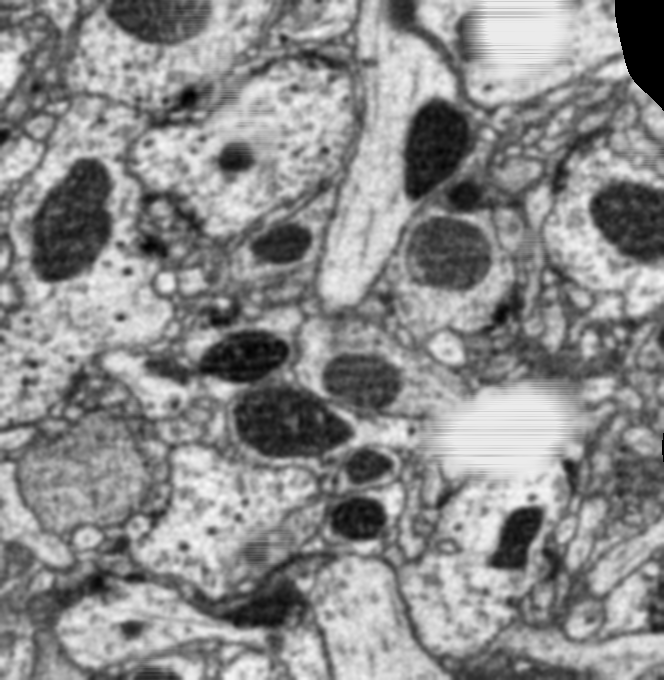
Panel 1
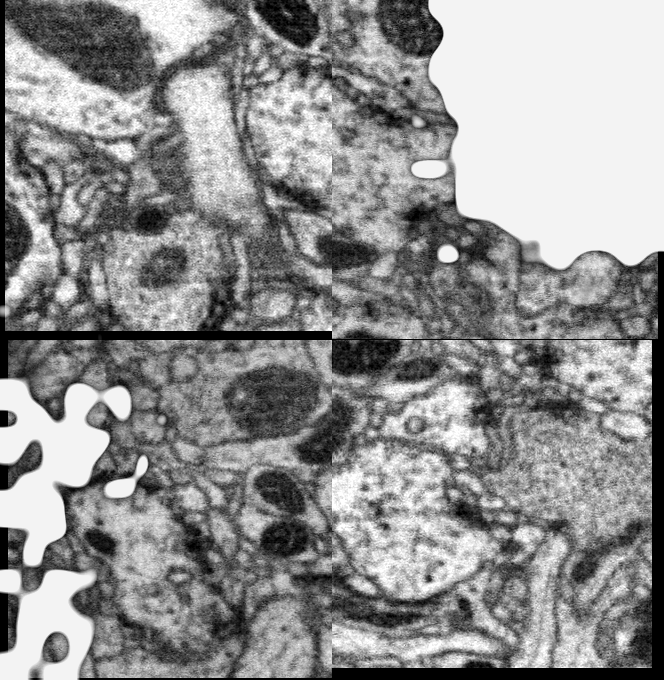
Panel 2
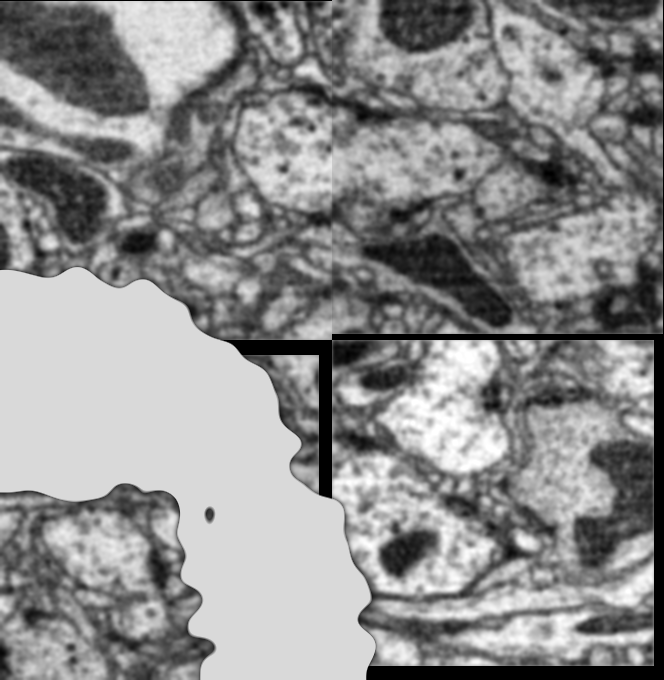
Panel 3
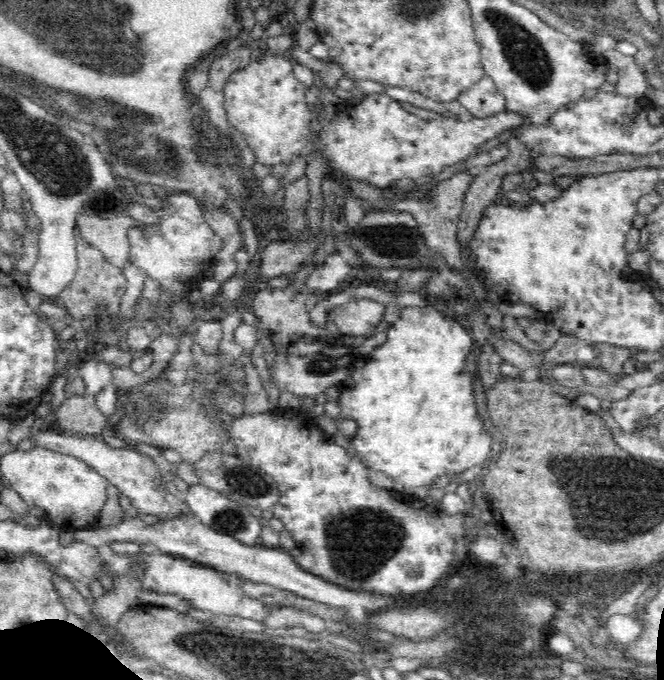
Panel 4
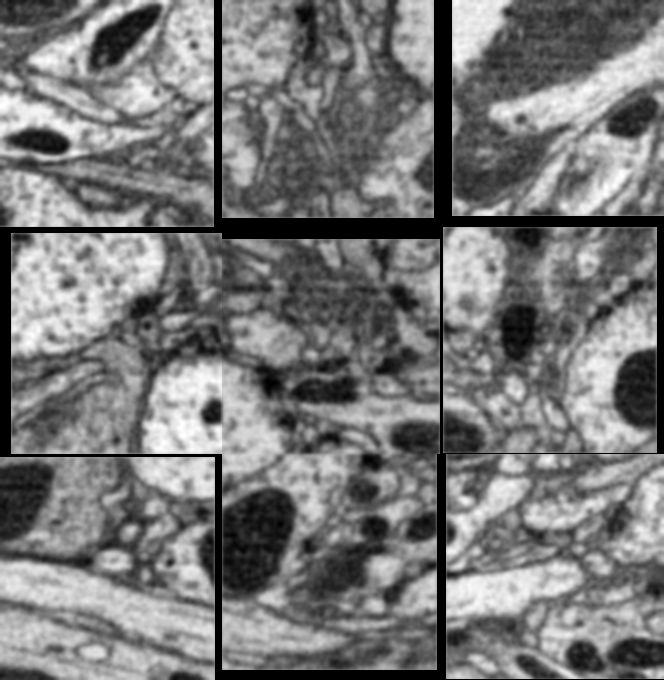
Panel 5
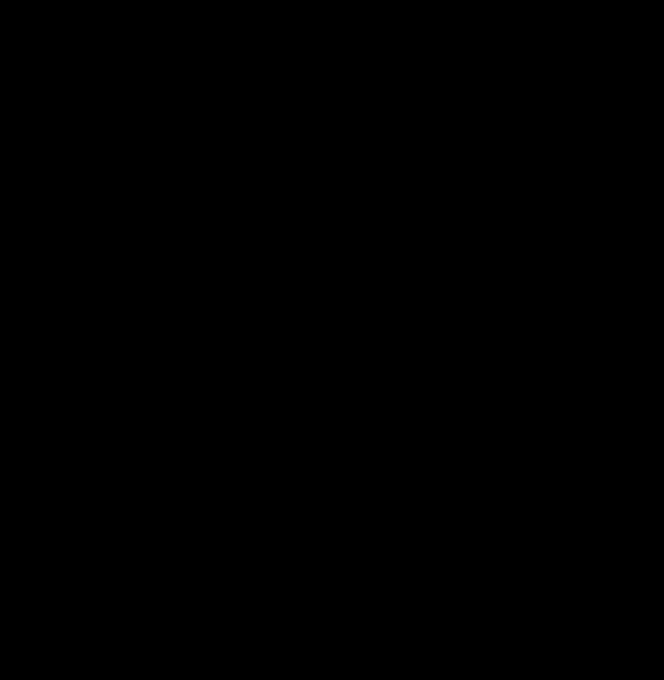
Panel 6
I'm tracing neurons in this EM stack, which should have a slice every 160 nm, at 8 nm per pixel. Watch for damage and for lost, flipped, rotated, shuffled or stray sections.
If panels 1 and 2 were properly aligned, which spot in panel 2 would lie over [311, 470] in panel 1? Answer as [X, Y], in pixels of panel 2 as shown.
[329, 487]

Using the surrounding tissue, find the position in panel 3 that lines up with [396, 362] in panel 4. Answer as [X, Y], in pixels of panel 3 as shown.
[426, 366]

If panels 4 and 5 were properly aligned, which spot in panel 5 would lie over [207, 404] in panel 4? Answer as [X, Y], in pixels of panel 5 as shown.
[408, 438]

